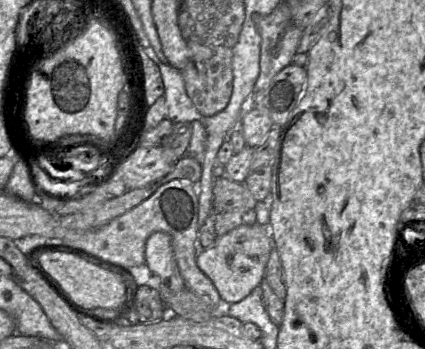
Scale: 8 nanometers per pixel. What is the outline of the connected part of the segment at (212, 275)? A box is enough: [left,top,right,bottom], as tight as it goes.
[196,225,274,304]

